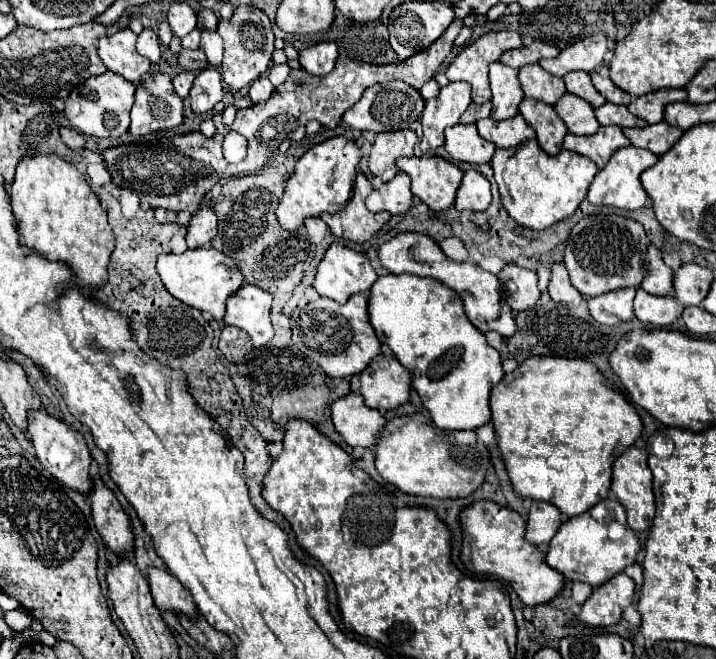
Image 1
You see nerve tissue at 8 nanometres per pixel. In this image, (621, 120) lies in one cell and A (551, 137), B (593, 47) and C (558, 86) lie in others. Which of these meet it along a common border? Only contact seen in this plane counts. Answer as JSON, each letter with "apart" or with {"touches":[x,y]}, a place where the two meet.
{"A":"apart","B":"apart","C":"apart"}

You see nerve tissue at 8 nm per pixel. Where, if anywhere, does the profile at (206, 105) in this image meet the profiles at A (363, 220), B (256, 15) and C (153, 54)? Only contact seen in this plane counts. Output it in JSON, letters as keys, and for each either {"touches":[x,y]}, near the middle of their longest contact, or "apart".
{"A":"apart","B":{"touches":[222,78]},"C":"apart"}

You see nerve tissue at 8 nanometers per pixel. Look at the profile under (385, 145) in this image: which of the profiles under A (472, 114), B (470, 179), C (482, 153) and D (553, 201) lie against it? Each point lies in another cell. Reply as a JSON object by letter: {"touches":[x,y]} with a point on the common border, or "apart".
{"A":"apart","B":"apart","C":"apart","D":"apart"}

